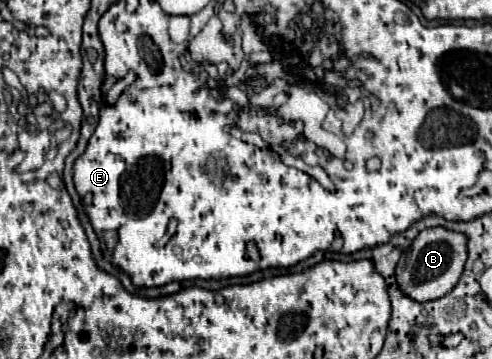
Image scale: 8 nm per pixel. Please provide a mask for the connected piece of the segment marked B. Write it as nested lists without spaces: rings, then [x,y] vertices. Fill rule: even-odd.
[[[431,228],[423,230],[419,238],[411,244],[409,250],[405,250],[397,262],[395,268],[395,278],[399,290],[415,300],[415,302],[429,302],[445,296],[455,288],[459,282],[459,276],[463,274],[463,266],[467,260],[467,238],[463,234],[455,234],[451,230],[443,228]]]

